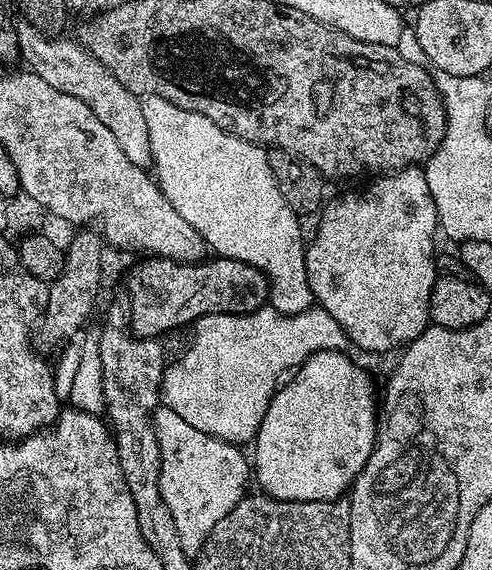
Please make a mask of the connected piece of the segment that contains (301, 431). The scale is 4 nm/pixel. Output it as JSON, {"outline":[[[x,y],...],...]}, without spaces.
{"outline":[[[340,350],[310,356],[269,402],[269,410],[254,438],[256,445],[263,445],[259,448],[259,457],[253,460],[254,475],[255,472],[259,475],[259,484],[263,487],[260,489],[266,495],[297,502],[338,500],[354,485],[369,462],[377,439],[377,396],[375,400],[370,378],[347,354]]]}

